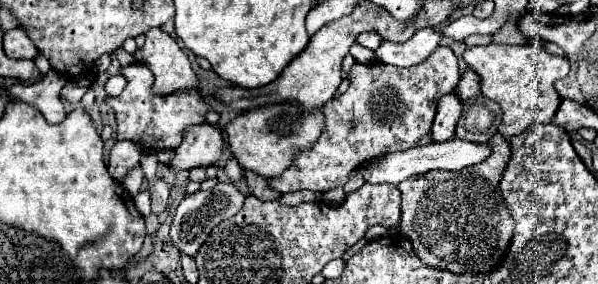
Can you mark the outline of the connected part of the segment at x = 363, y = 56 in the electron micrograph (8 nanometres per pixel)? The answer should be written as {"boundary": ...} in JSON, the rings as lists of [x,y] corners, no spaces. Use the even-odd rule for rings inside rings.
{"boundary":[[[354,43],[354,45],[350,47],[350,55],[352,55],[358,63],[364,63],[364,65],[372,65],[372,63],[376,63],[376,55],[374,55],[374,51],[362,47],[360,43]]]}

